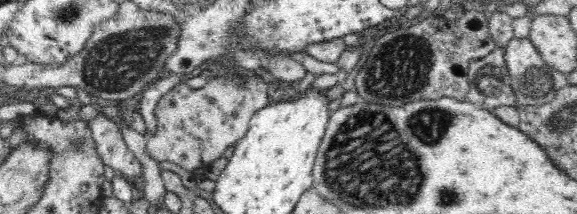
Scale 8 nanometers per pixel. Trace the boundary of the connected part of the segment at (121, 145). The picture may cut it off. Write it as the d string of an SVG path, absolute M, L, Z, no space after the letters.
M100 113L97 118L89 120L89 128L94 140L94 149L101 162L116 171L122 171L123 176L132 181L143 176L143 164L127 149L121 129Z

